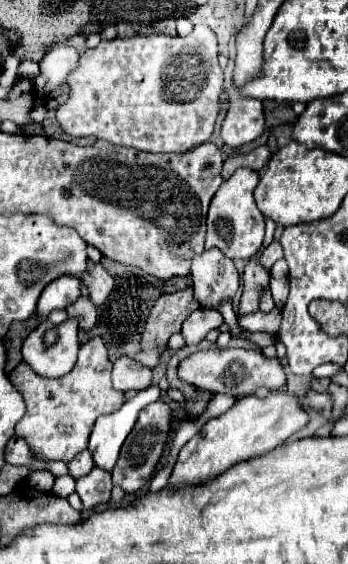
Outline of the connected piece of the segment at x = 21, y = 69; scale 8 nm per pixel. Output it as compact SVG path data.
M24 62L20 63L17 68L19 77L34 79L39 74L39 65L37 63Z

